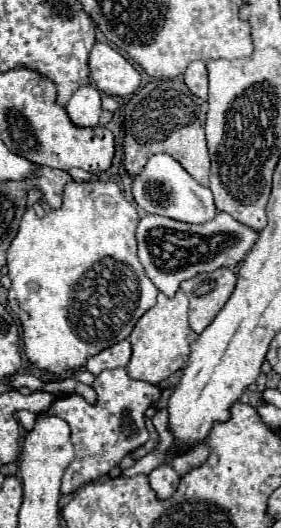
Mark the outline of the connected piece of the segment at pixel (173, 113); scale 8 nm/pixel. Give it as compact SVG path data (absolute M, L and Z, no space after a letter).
M151 80L139 88L125 104L125 138L123 164L133 178L141 174L153 154L169 154L175 158L199 184L209 186L209 154L205 144L205 114L207 102L195 96L181 80Z

